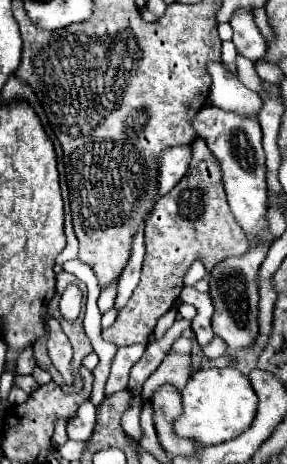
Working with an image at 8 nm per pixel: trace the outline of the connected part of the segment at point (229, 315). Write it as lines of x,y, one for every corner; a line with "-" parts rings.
261,244
257,248
247,250
245,256
229,258
217,264
211,272
211,296
215,300
215,314
213,314
213,332
219,336
229,348
251,348
257,340
259,324
257,324
257,312
259,312
259,290
257,290
257,272
261,262
265,260
267,244

